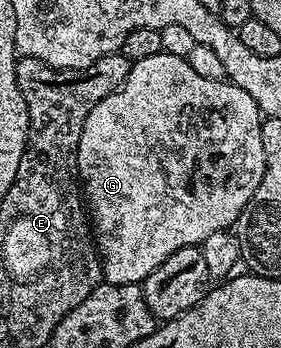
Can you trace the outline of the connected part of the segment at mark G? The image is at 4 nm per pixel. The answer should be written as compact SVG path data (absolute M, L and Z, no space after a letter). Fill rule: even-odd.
M170 53L151 55L151 59L139 59L129 66L127 79L107 99L95 103L89 109L87 123L83 123L83 135L79 135L77 148L77 176L83 186L83 197L87 202L87 213L91 218L91 232L95 238L97 252L101 259L102 278L110 285L136 285L145 280L159 263L163 263L172 253L188 245L201 246L207 235L215 235L215 231L236 226L237 217L247 207L249 200L255 195L265 170L265 152L263 151L263 135L261 108L243 91L243 87L228 80L216 81L203 79L198 75L188 60Z

